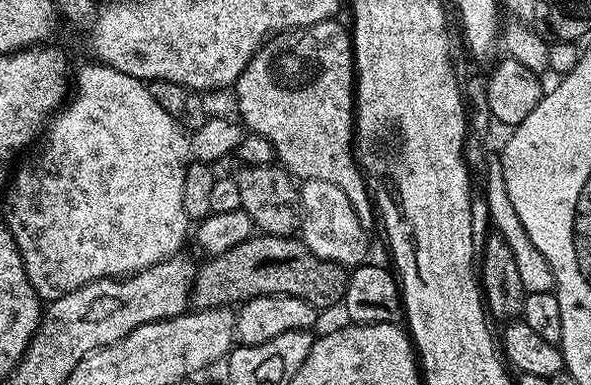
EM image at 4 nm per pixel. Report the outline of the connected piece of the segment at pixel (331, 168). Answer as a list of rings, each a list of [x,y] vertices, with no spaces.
[[[326,19],[308,27],[297,27],[286,33],[270,36],[251,58],[246,69],[239,74],[239,80],[233,85],[233,92],[235,91],[235,103],[239,106],[238,118],[242,126],[248,132],[260,134],[272,143],[278,166],[288,176],[299,181],[316,179],[329,181],[329,185],[337,185],[337,189],[341,189],[341,193],[349,197],[349,205],[353,205],[361,225],[371,229],[377,223],[373,196],[353,150],[353,112],[357,107],[353,92],[356,87],[352,32],[348,28],[346,31],[339,21]]]

